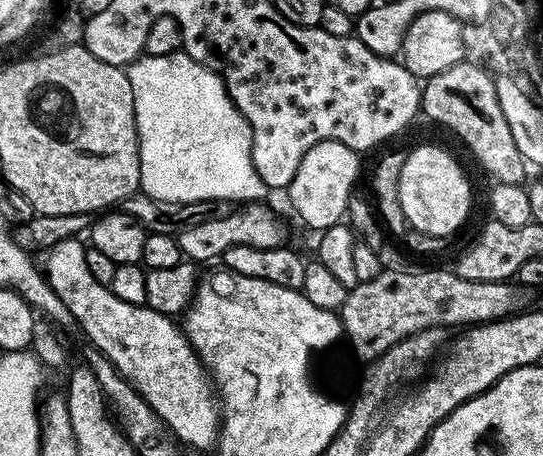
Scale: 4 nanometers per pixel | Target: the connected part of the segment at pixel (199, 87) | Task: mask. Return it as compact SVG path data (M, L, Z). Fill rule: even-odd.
M185 52L166 54L165 56L153 56L147 54L139 57L138 60L126 67L129 76L129 84L133 88L133 104L135 105L135 123L137 124L137 136L139 137L139 185L142 193L148 194L150 198L165 200L166 202L218 202L236 198L239 204L250 204L256 200L266 199L269 188L261 180L261 176L255 174L255 169L251 163L251 129L249 124L241 116L241 112L227 95L227 86L222 78L210 70L208 66L201 65L197 60L193 60Z

